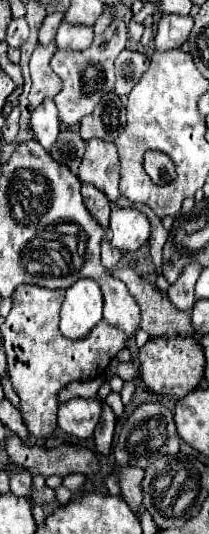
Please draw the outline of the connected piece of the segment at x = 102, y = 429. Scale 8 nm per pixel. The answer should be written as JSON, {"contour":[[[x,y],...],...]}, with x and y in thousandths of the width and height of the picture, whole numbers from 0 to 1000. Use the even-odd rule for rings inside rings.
{"contour":[[[498,755],[488,758],[488,781],[478,792],[450,807],[450,830],[459,830],[459,845],[478,852],[517,852],[526,837],[536,837],[536,822],[545,822],[545,792],[555,792],[555,777],[545,770]]]}

